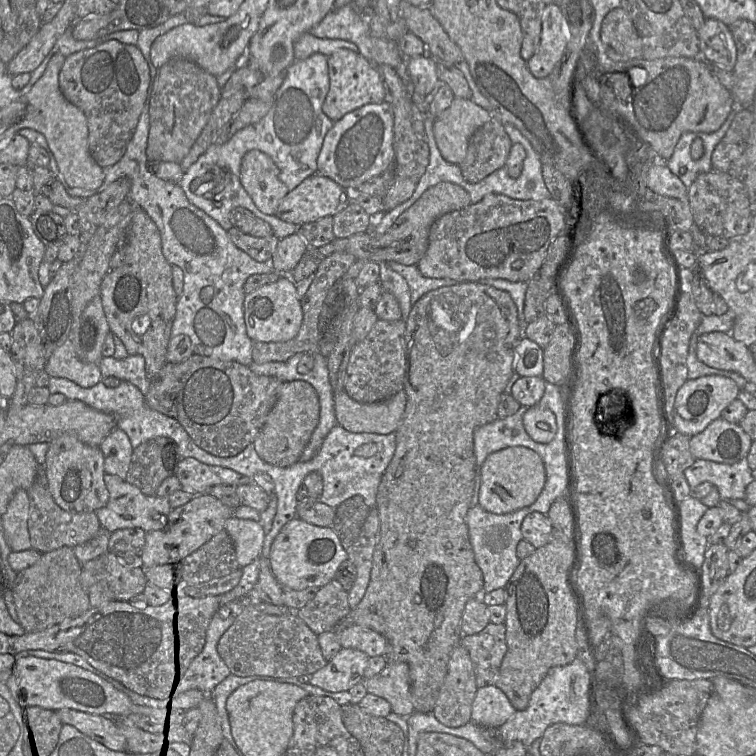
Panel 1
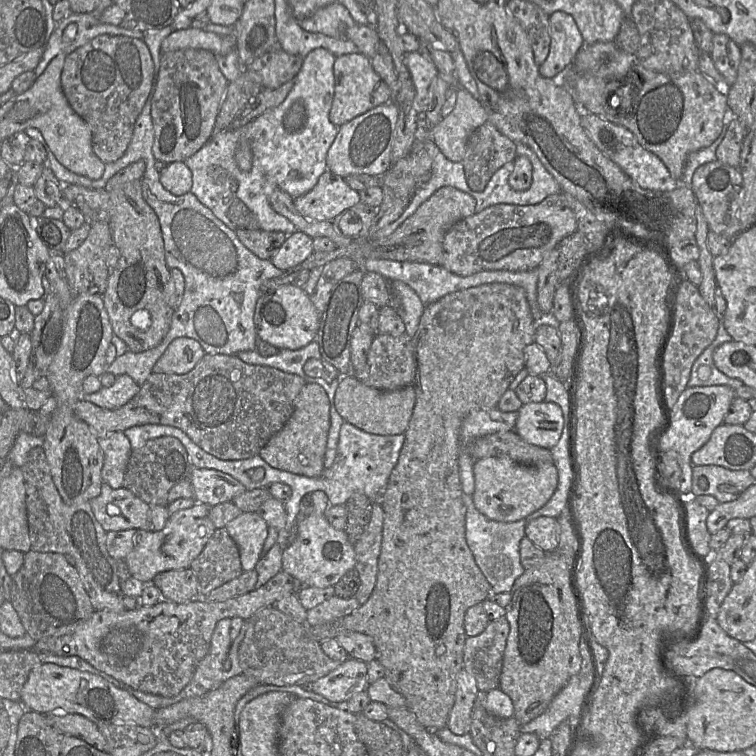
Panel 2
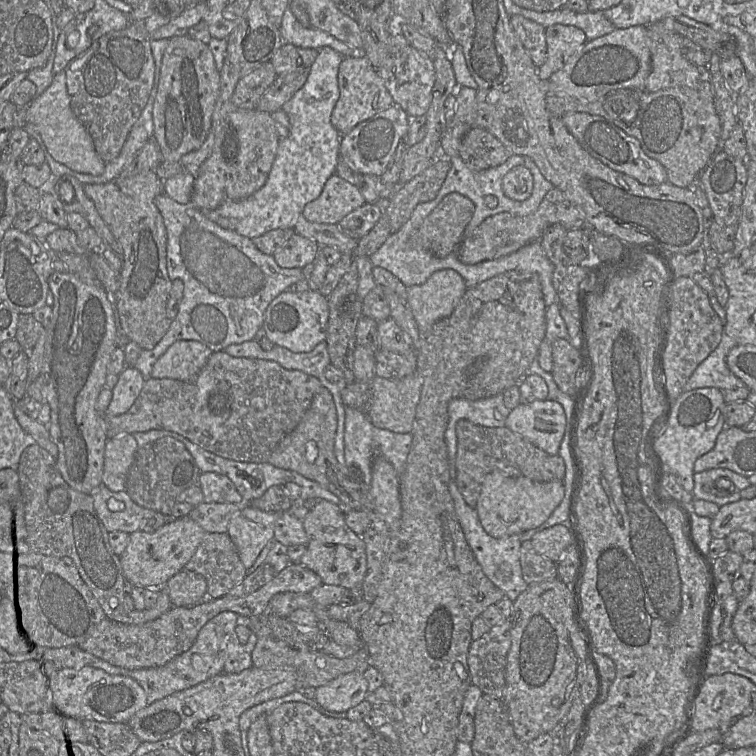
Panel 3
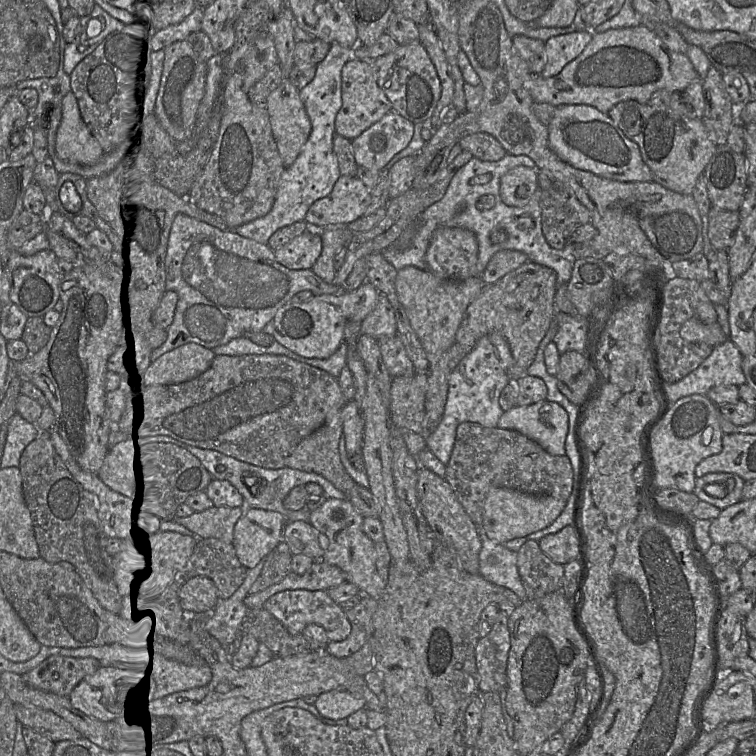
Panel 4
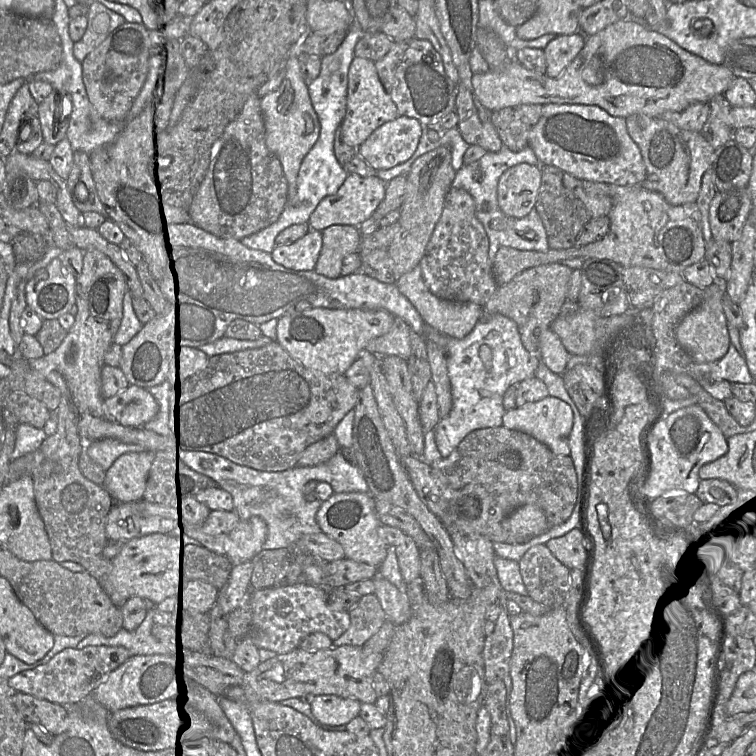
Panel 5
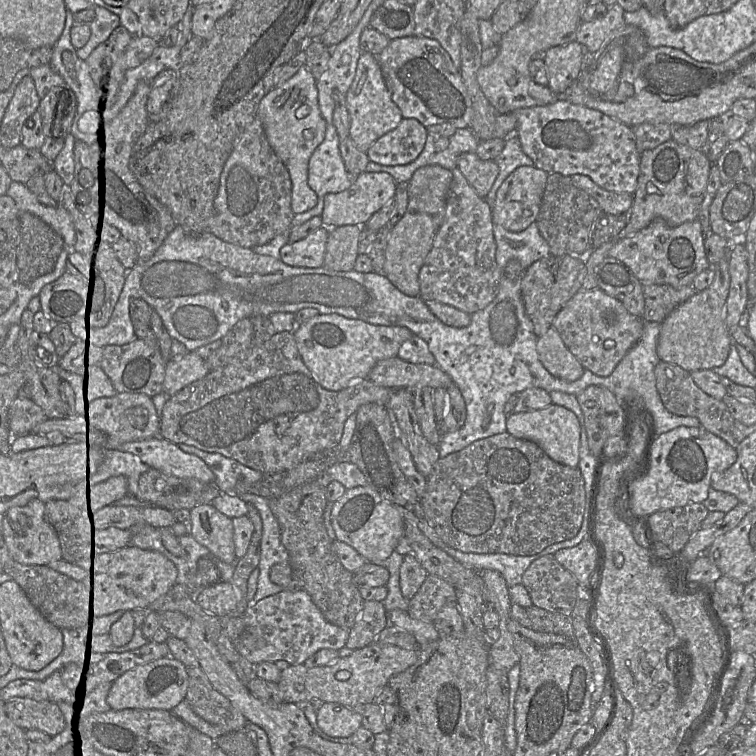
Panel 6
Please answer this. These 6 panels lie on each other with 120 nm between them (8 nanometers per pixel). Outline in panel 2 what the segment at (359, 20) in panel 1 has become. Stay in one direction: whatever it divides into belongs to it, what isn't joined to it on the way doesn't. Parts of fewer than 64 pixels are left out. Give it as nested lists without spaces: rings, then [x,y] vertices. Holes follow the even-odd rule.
[[[333,2],[308,17],[298,19],[298,23],[307,32],[322,33],[332,38],[344,38],[344,30],[357,24],[339,2]]]

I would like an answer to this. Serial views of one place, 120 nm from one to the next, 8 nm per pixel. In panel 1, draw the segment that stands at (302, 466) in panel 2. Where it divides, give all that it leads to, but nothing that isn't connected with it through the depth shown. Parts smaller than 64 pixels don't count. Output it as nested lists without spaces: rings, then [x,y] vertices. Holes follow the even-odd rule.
[[[304,381],[283,383],[276,403],[254,441],[257,454],[266,463],[277,467],[287,468],[294,465],[300,461],[319,418],[320,403],[312,385]]]

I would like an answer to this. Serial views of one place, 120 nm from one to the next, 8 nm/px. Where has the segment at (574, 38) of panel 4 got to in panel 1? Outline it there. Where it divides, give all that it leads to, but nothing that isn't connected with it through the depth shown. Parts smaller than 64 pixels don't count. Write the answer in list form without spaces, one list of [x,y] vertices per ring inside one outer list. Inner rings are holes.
[[[548,4],[542,13],[540,44],[528,60],[527,67],[534,77],[547,78],[563,56],[567,45],[566,22],[556,4]]]

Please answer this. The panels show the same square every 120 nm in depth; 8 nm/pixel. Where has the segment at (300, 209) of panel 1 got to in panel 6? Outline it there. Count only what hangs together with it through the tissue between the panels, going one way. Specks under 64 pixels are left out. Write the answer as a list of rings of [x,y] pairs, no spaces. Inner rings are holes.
[[[362,172],[352,177],[352,184],[348,189],[325,196],[321,214],[324,227],[334,229],[346,225],[365,226],[375,212],[395,198],[397,183],[388,173]]]

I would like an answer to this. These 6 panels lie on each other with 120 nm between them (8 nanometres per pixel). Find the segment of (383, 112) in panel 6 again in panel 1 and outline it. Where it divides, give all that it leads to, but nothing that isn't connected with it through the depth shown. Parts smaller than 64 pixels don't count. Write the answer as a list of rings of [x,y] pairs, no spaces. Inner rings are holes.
[[[346,48],[337,49],[328,57],[328,73],[330,86],[322,110],[333,122],[366,104],[381,103],[385,100],[383,80],[376,65],[359,52]]]

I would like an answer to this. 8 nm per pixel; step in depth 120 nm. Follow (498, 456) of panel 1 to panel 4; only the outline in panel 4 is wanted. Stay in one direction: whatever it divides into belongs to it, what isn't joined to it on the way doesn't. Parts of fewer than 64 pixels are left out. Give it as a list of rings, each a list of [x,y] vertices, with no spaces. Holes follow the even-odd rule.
[[[492,488],[483,503],[481,531],[494,542],[504,544],[548,527],[561,514],[566,501],[549,495],[532,495],[508,488]]]

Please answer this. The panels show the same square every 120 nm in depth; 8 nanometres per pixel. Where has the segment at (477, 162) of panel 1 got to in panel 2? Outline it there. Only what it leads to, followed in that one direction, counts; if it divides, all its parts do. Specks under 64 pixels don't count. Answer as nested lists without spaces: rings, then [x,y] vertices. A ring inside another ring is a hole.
[[[488,121],[472,132],[462,160],[468,186],[482,192],[492,175],[517,157],[515,143]]]

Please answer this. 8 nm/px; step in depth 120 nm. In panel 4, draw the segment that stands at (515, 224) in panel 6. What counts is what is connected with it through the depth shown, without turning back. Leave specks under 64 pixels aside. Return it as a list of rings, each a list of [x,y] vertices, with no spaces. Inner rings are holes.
[[[518,166],[500,179],[499,195],[510,207],[524,207],[538,188],[538,174],[534,169]]]

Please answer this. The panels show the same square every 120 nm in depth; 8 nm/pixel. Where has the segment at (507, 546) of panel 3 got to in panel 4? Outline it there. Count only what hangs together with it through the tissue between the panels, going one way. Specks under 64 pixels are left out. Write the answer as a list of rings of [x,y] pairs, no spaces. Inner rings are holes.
[[[481,529],[480,539],[479,574],[493,584],[509,588],[523,601],[526,600],[527,593],[517,566],[518,552],[489,539]]]

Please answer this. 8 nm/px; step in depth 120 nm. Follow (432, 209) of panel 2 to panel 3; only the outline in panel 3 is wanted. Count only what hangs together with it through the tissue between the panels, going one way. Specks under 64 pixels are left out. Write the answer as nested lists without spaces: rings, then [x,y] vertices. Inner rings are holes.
[[[447,194],[413,232],[407,249],[422,249],[438,258],[447,257],[457,250],[474,210],[474,203],[466,196]]]

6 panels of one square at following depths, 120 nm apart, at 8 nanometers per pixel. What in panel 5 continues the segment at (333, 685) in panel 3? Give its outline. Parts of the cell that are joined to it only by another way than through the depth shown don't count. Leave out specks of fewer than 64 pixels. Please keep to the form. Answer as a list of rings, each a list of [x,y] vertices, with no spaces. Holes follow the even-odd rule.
[[[335,695],[315,697],[313,714],[323,725],[346,727],[353,718],[359,716],[361,703],[354,699],[345,699]]]

